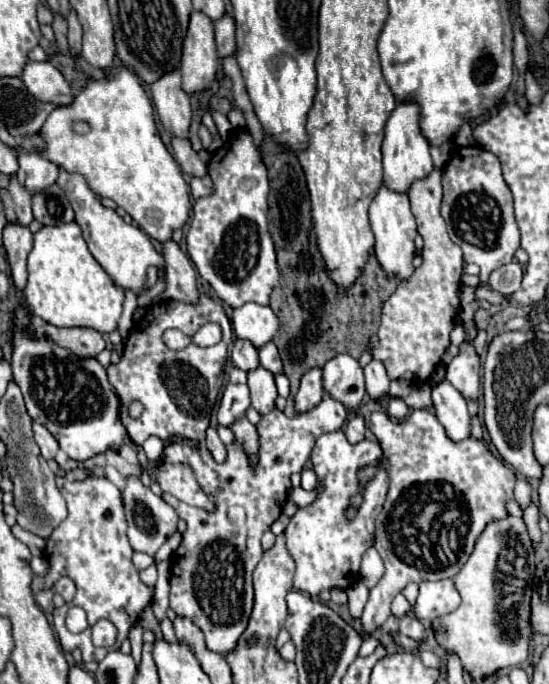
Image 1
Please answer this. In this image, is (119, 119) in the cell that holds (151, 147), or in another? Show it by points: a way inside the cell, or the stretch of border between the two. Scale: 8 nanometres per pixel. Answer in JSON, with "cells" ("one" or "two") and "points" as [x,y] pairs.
{"cells":"one","points":[[145,127]]}

